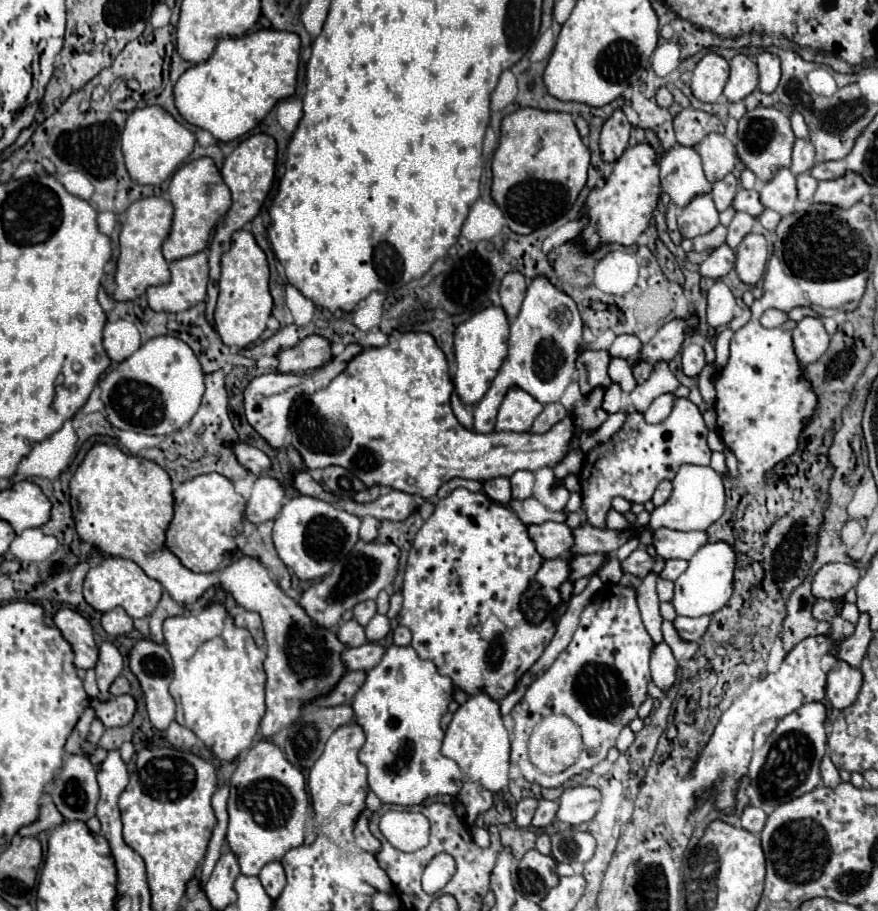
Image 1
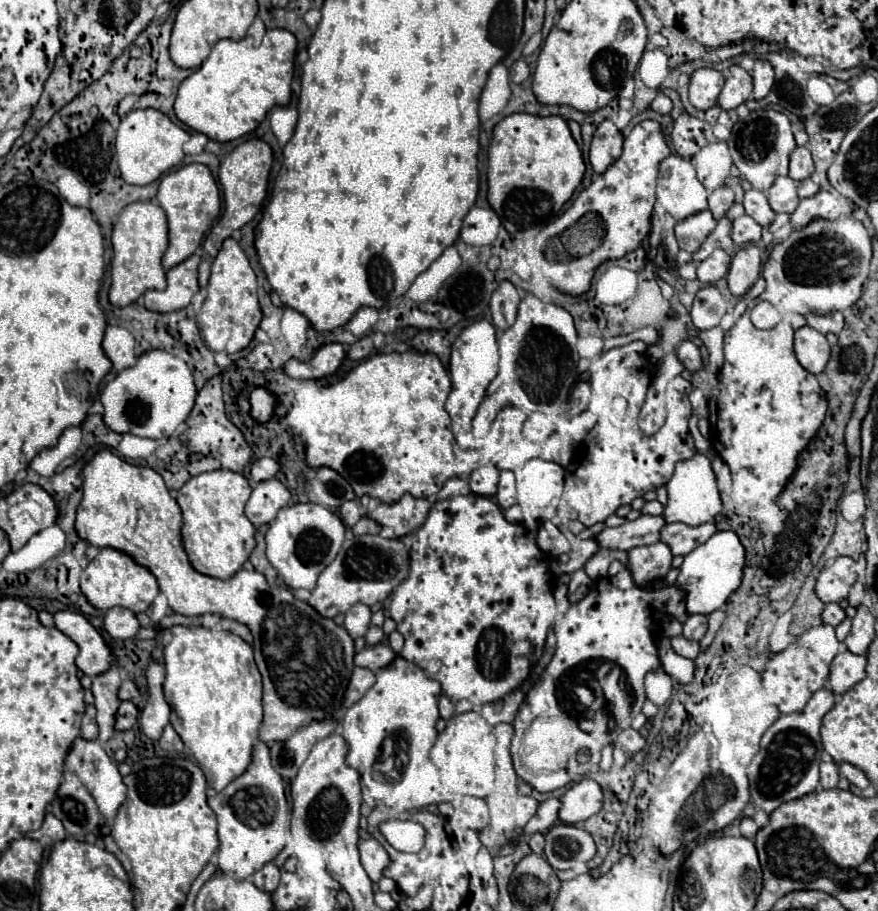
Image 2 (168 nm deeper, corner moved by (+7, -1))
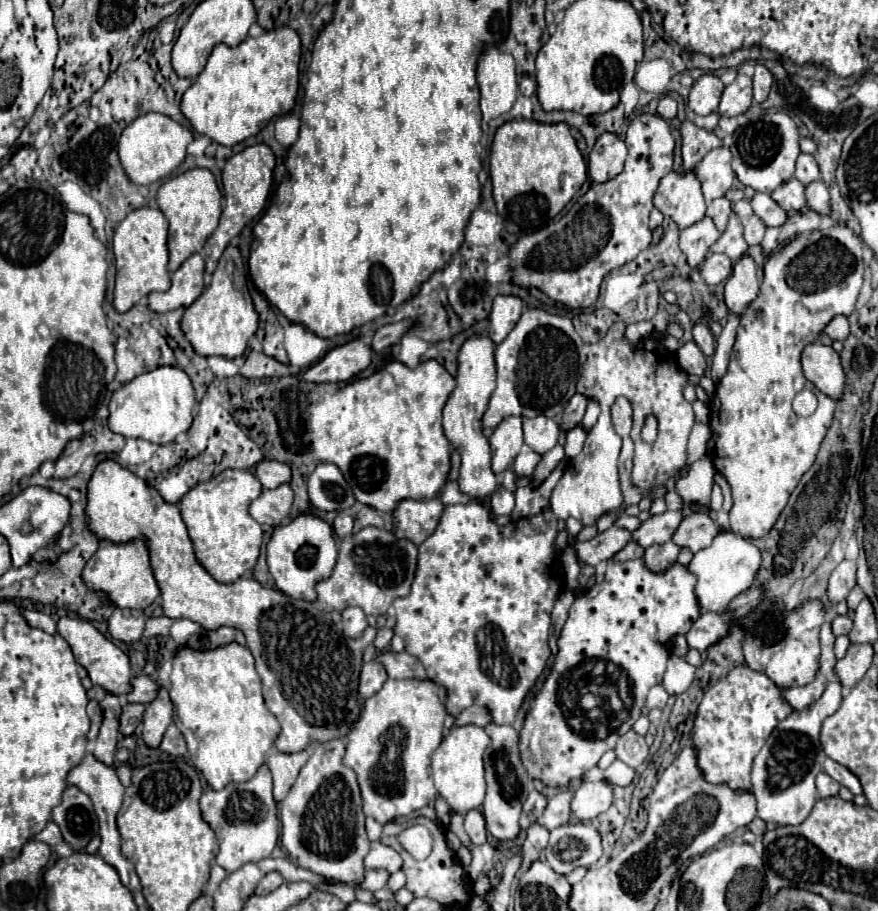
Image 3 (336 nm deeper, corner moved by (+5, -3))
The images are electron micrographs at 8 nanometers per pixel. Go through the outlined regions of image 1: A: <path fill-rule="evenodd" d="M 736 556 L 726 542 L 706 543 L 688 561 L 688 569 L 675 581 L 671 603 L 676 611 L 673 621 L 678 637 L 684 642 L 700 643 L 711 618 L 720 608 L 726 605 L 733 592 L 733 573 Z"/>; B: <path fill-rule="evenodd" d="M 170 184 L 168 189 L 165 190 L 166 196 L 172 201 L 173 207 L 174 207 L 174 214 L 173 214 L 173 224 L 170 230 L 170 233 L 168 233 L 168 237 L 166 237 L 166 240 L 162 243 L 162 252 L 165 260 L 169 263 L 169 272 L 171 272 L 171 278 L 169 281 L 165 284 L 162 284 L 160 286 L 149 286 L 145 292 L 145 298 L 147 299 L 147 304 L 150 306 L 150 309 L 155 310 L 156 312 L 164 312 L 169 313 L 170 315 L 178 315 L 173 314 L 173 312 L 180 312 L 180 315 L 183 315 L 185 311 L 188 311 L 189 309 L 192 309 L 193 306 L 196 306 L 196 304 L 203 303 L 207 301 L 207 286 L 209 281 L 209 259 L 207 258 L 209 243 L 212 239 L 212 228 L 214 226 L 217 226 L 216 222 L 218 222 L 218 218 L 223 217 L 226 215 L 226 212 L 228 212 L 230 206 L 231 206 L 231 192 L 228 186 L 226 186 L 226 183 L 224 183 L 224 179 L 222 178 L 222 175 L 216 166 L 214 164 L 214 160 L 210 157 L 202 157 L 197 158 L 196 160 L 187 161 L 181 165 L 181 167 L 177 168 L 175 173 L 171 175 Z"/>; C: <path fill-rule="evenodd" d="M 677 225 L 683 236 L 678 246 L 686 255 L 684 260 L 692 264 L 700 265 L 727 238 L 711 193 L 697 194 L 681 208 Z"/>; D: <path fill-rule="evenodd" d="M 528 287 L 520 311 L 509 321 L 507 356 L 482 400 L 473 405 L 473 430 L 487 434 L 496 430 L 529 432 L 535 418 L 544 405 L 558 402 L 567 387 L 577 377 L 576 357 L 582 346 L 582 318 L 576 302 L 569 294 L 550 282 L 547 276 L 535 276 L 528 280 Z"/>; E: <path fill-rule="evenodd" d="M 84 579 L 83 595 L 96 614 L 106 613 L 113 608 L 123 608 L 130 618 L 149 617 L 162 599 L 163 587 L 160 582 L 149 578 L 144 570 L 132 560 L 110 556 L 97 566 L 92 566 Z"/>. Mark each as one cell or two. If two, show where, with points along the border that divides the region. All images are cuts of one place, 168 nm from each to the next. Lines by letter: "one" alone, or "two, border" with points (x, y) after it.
A: two, border (676, 615), (688, 615), (691, 617), (702, 614), (708, 615)
B: two, border (205, 251), (198, 251), (168, 262)
C: two, border (719, 225), (716, 225), (706, 233), (683, 238)
D: two, border (544, 404), (523, 388), (513, 385), (503, 395), (497, 409), (496, 423)
E: one

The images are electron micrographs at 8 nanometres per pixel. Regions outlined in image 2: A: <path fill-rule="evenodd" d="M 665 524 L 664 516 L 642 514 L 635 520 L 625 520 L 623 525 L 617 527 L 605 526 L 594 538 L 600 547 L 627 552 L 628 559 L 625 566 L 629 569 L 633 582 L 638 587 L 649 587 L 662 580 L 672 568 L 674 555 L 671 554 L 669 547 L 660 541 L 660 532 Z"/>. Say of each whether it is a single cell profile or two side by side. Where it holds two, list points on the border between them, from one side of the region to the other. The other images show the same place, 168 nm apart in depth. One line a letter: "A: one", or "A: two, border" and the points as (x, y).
A: two, border (659, 540), (651, 544), (633, 546), (625, 551)

